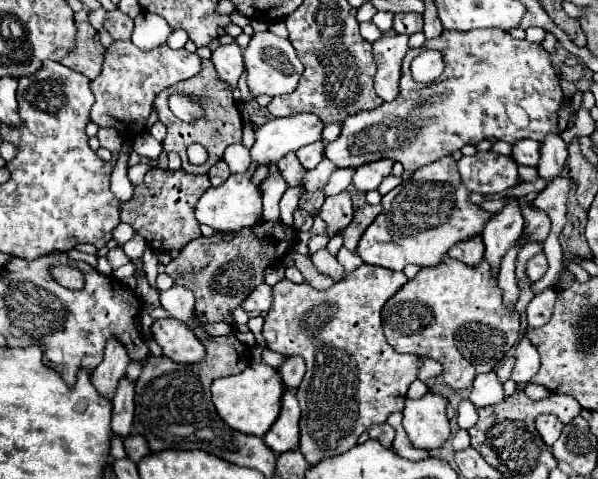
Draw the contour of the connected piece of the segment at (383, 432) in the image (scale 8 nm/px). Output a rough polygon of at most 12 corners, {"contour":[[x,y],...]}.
{"contour":[[390,424],[372,426],[360,438],[378,440],[384,448],[392,448],[394,428]]}

